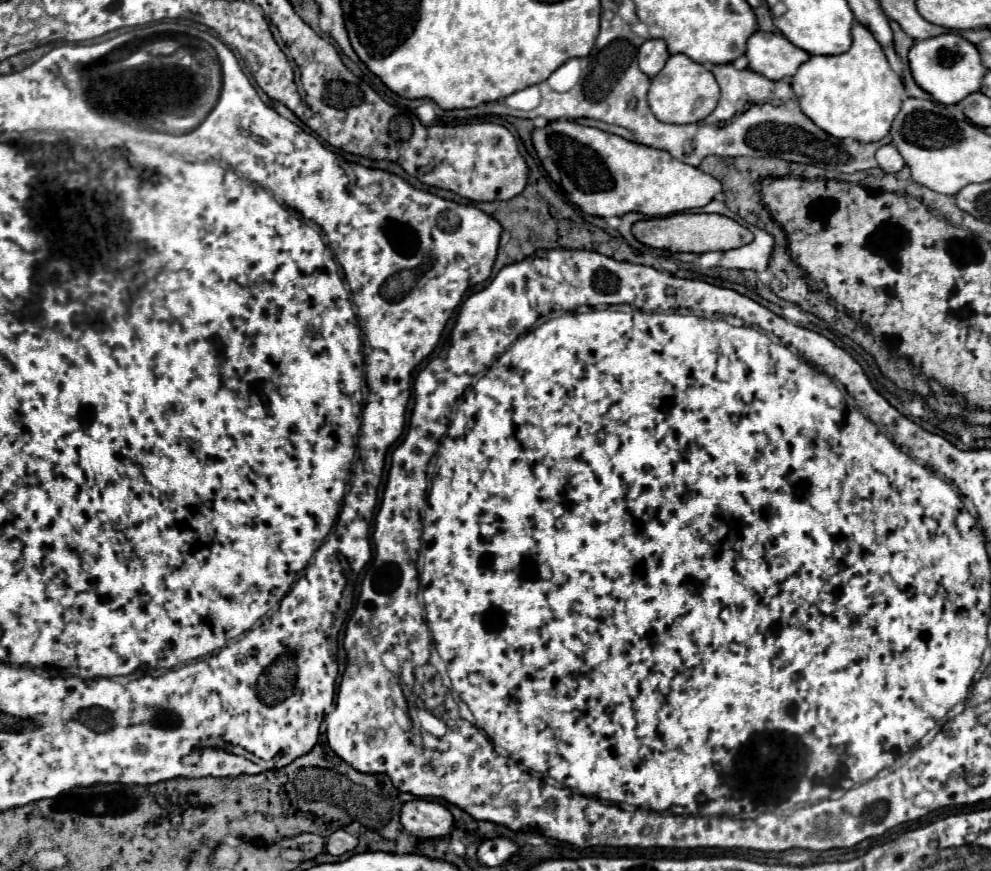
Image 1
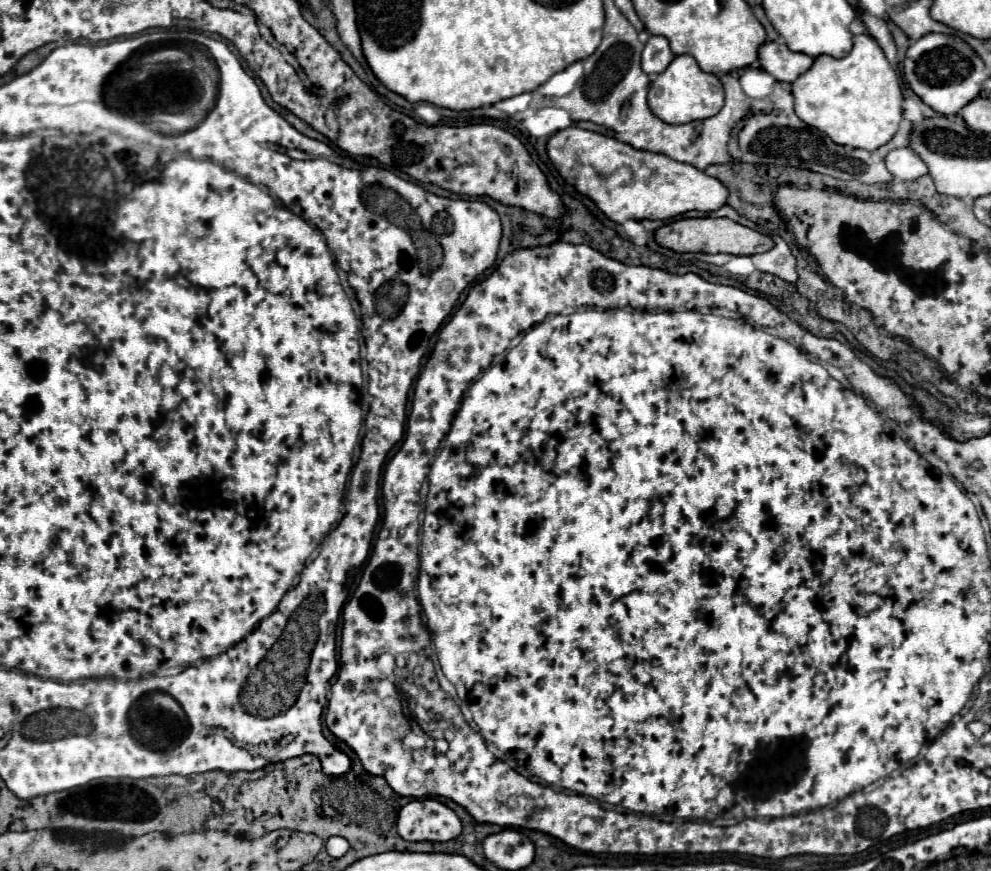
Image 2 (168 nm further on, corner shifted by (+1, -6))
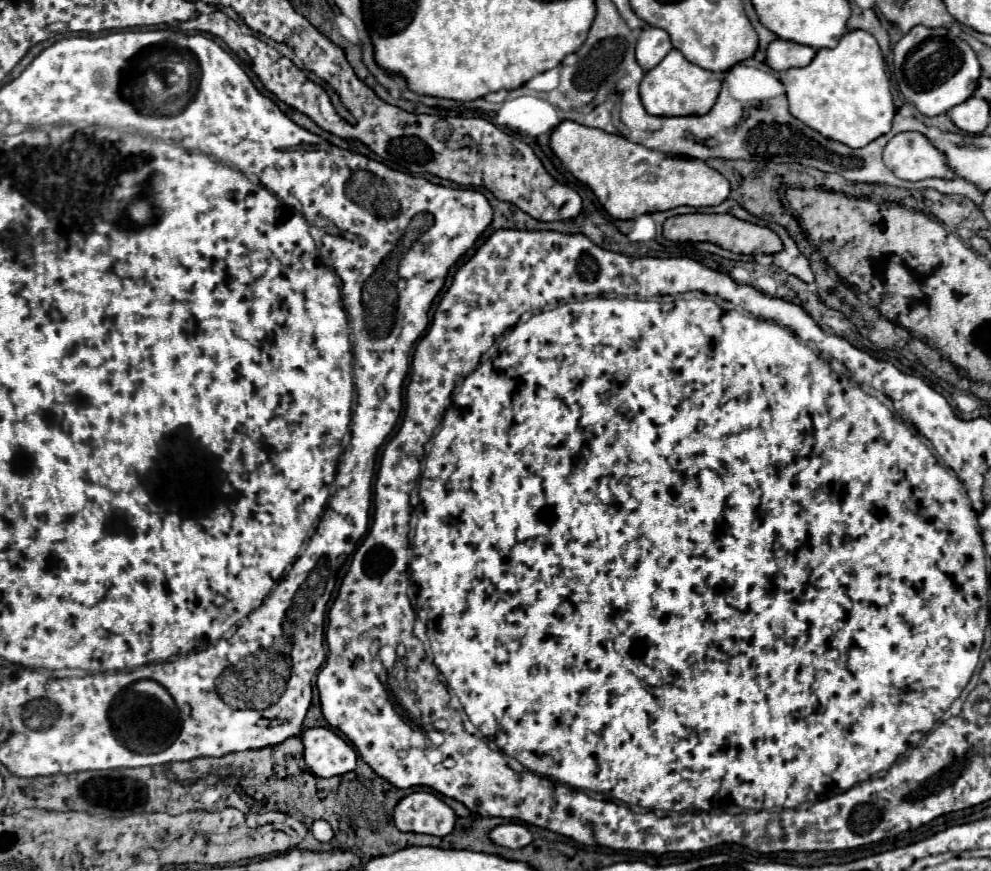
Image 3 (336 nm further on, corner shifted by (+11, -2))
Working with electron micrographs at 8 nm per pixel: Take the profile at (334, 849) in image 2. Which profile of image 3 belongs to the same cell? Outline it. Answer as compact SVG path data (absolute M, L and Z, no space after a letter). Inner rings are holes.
M315 820L311 826L311 834L321 842L329 842L333 838L333 830L325 820Z

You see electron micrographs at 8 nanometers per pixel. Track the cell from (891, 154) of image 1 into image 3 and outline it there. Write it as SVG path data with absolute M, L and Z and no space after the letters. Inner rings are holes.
M901 132L889 140L883 152L885 166L901 180L917 182L925 178L955 180L947 156L935 148L921 132Z

